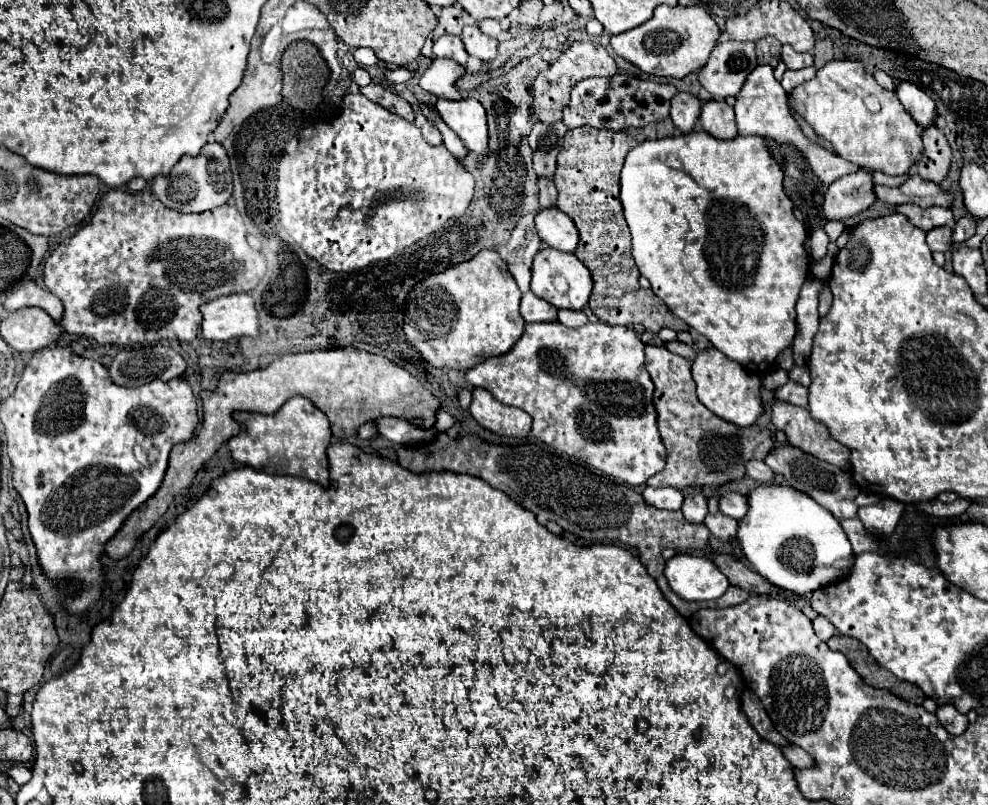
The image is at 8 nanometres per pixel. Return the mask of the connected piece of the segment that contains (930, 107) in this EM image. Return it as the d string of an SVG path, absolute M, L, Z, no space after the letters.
M907 81L899 83L897 97L903 103L903 107L909 111L909 115L917 121L919 127L927 129L935 125L935 101L927 93L923 93L917 85Z

